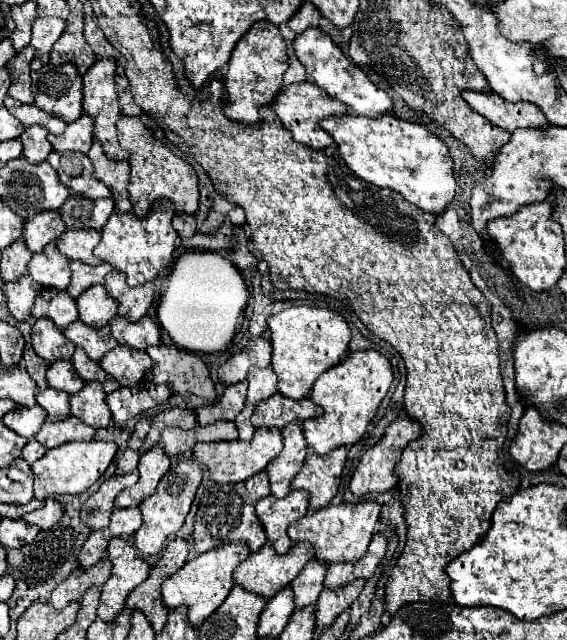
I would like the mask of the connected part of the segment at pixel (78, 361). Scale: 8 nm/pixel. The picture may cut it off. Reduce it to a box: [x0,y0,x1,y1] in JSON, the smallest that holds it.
[73,347,117,393]

